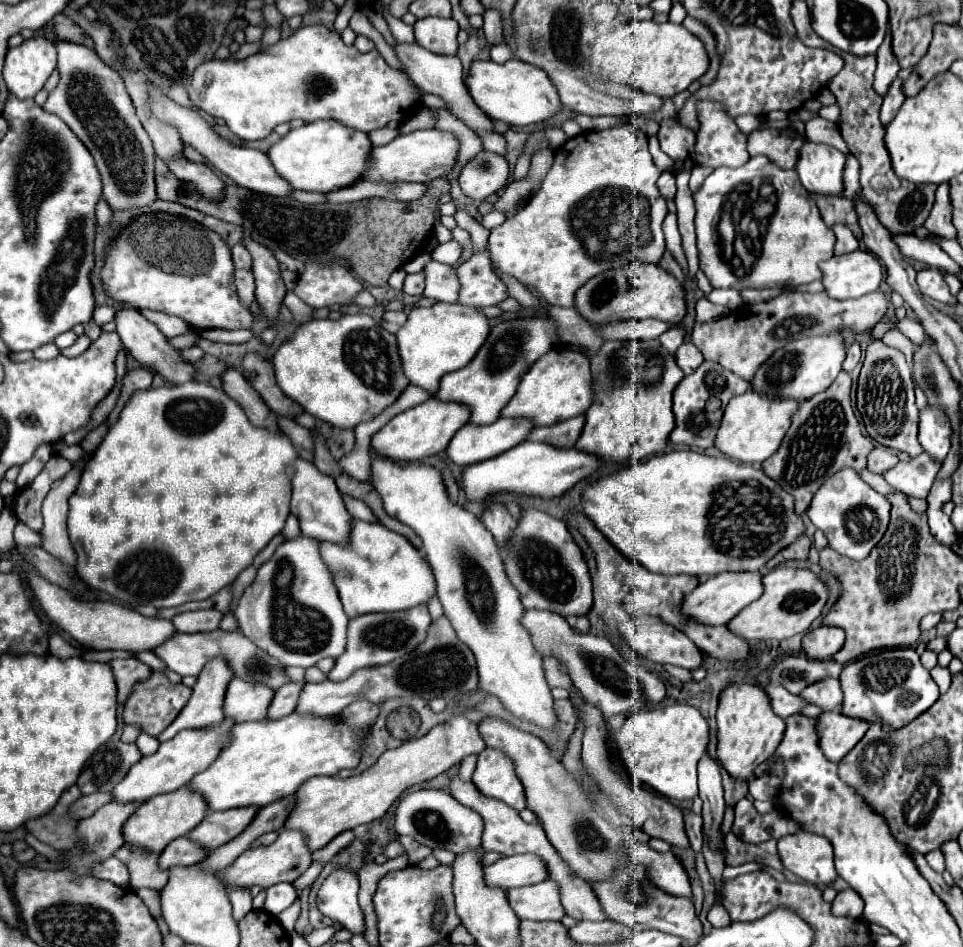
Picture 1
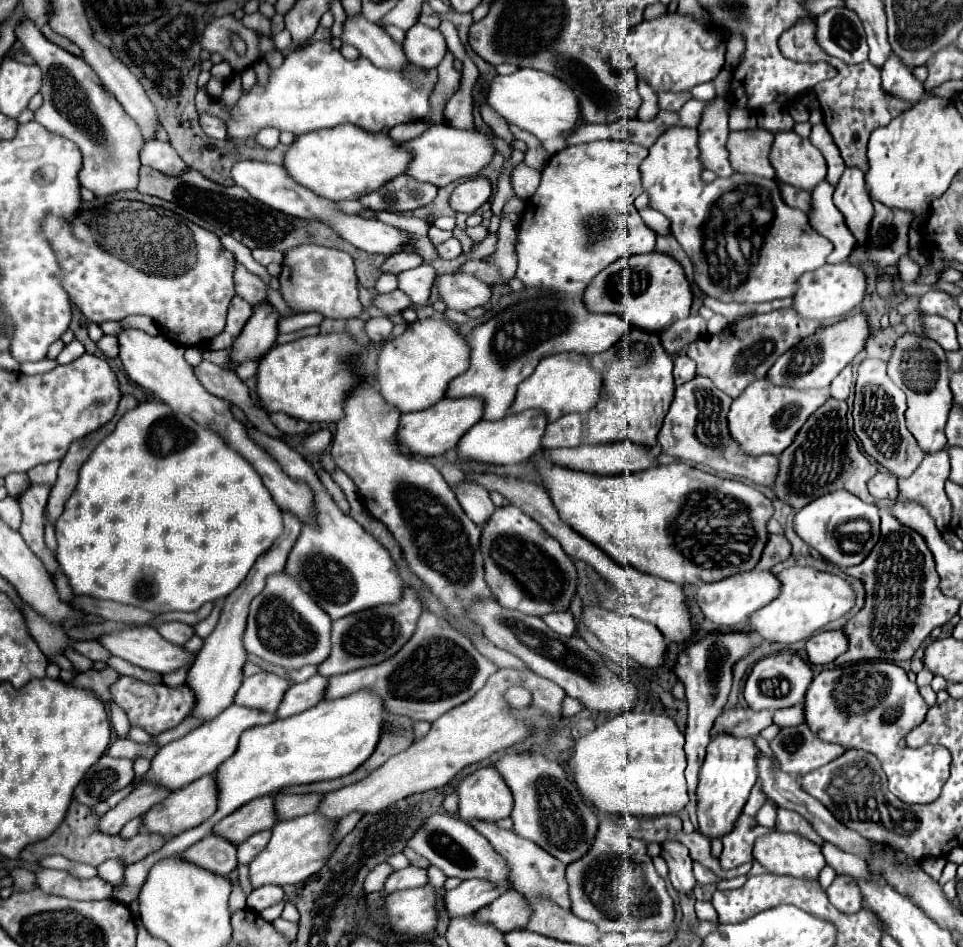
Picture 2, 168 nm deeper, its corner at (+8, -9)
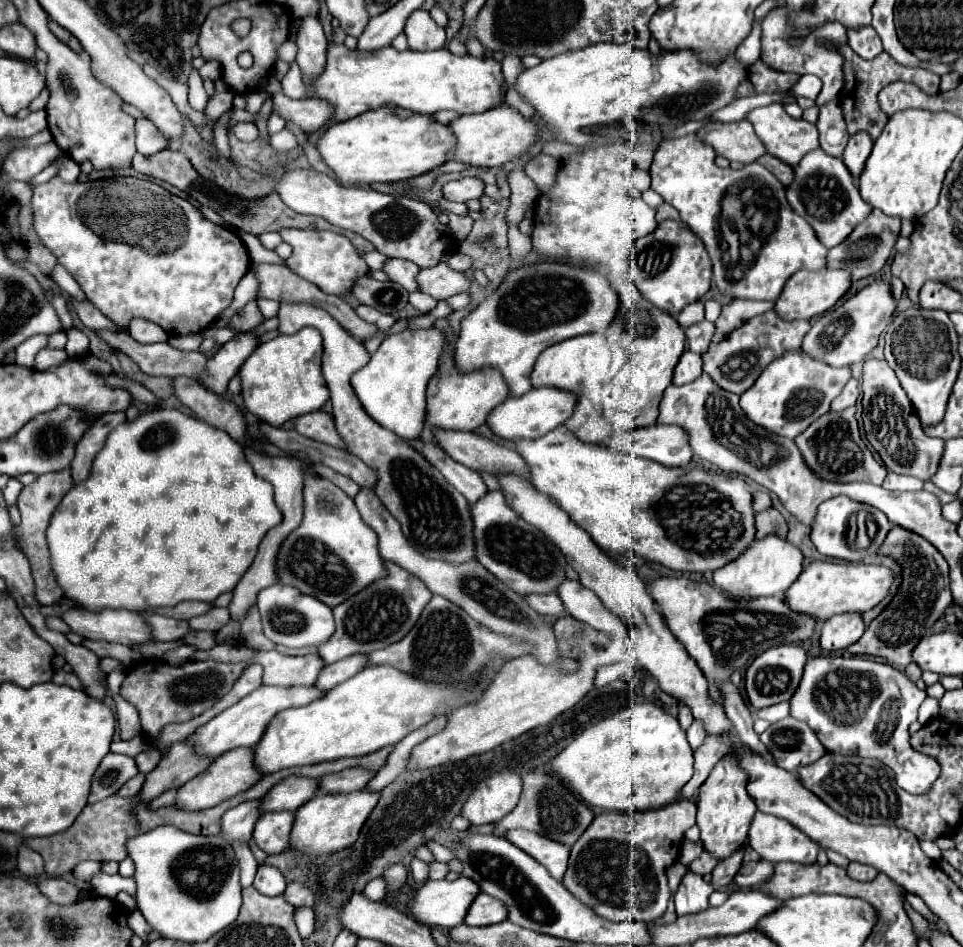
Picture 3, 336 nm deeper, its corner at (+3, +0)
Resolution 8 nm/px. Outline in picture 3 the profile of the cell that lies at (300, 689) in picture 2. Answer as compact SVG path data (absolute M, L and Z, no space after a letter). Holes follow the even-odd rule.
M351 656L351 658L339 660L335 664L329 664L319 672L315 688L319 688L321 692L327 692L327 690L335 688L337 684L349 680L357 672L361 672L365 668L365 664L367 664L367 656Z

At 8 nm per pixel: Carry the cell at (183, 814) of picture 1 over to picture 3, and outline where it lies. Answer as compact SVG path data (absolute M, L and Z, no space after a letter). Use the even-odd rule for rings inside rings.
M235 748L235 750L225 752L219 758L215 758L205 772L197 774L187 784L183 784L181 788L177 788L175 804L177 804L177 808L185 808L189 812L193 812L193 810L205 810L205 808L221 804L223 800L233 798L239 792L245 792L259 778L261 776L257 774L255 764L253 764L253 750L251 748Z

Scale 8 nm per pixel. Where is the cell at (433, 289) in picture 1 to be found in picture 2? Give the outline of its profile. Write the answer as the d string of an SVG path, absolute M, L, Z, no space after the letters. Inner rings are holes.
M420 265L410 271L404 271L398 275L398 289L404 291L414 305L426 303L432 291L432 283L436 279L432 265Z

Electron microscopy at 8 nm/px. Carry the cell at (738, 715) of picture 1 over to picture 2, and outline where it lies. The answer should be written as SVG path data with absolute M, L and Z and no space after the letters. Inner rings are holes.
M716 737L706 749L706 759L698 773L696 787L696 815L698 831L708 839L718 839L734 829L734 823L742 815L750 789L756 783L756 745L750 737Z

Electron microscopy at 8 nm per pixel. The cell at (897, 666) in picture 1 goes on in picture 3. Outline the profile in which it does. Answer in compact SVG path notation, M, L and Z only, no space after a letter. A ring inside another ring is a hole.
M861 656L811 658L805 664L803 680L791 698L791 716L807 722L819 736L821 744L833 754L859 754L863 758L877 758L885 762L897 776L897 784L909 794L925 794L933 780L941 774L941 766L931 756L917 752L909 742L909 726L917 720L917 710L925 698L925 690L917 688L907 674L891 664L881 664Z

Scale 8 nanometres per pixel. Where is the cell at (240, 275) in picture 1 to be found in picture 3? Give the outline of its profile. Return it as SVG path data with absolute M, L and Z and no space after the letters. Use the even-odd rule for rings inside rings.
M251 300L243 310L239 310L239 312L229 320L227 328L235 330L235 332L249 332L249 330L253 330L255 326L259 326L263 320L265 320L265 318L263 318L263 314L259 312L257 302Z

